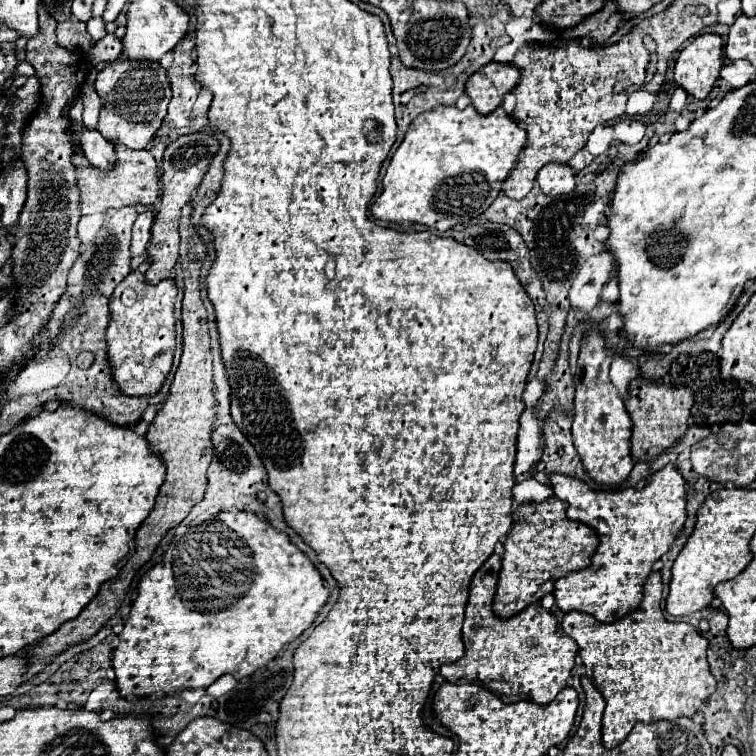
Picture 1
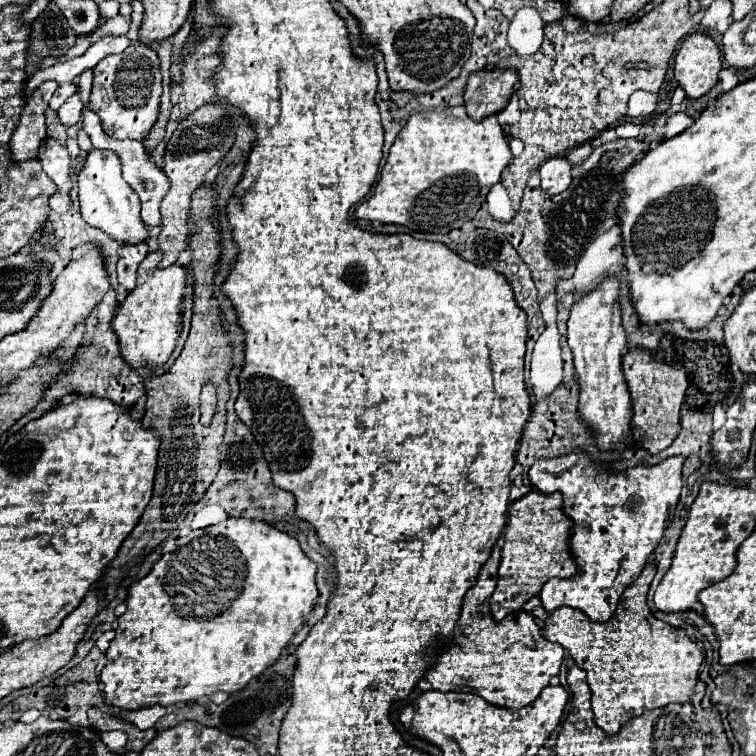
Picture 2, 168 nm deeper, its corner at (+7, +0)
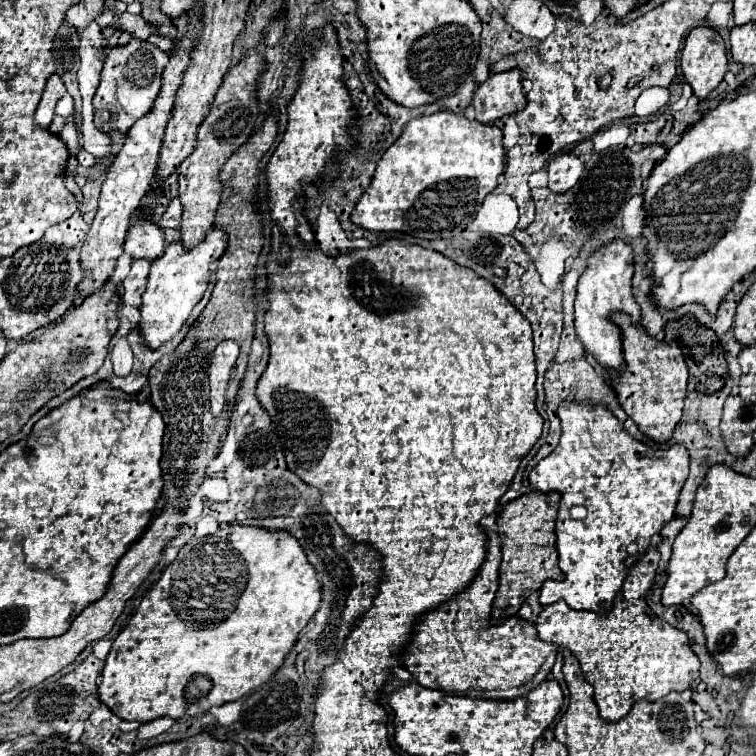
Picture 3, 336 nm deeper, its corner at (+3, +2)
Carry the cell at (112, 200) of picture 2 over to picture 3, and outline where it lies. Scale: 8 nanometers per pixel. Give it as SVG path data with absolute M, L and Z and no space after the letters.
M134 210L130 216L124 252L128 252L132 258L148 260L154 260L164 252L164 232L152 220L144 218L140 210Z

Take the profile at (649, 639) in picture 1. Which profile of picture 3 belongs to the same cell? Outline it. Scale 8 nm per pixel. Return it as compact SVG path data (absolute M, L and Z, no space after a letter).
M648 548L646 554L640 556L640 560L628 572L628 578L624 580L624 586L620 588L620 594L616 596L616 602L614 602L610 614L572 610L572 608L568 608L568 604L564 600L558 600L540 612L538 622L536 622L540 640L554 642L562 648L568 648L578 658L584 678L594 686L594 700L598 704L600 716L606 722L622 720L630 712L634 702L638 702L638 700L656 702L670 692L684 692L698 678L700 662L698 662L698 656L690 648L686 632L660 620L646 602L646 592L650 590L650 586L656 578L658 562L660 562L660 552L656 548Z

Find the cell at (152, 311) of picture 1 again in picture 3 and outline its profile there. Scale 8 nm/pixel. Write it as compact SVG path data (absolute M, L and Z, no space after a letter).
M212 228L210 234L198 246L184 250L180 242L172 242L166 248L166 252L152 262L148 286L146 286L146 292L142 294L142 306L140 306L142 320L138 324L140 336L148 348L156 350L180 332L192 308L202 298L210 282L210 276L216 270L214 262L224 252L224 248L226 248L226 234L222 230Z

